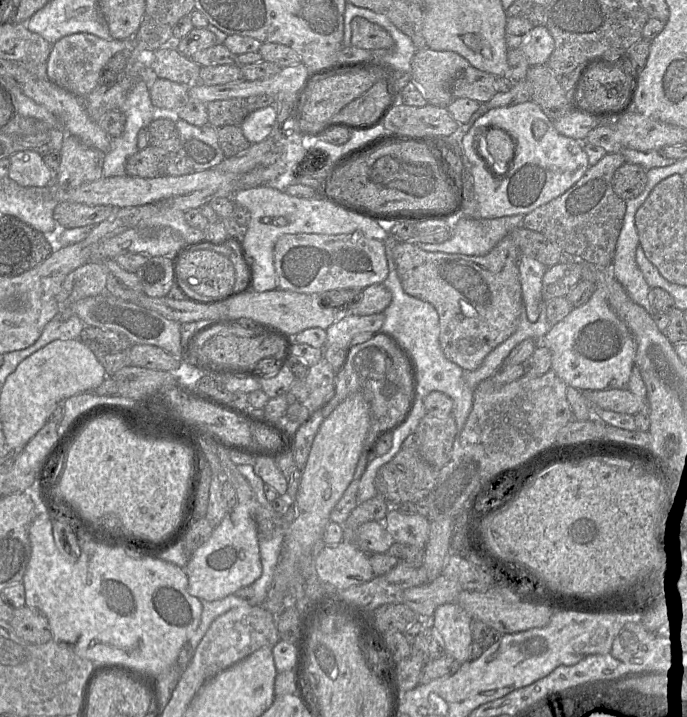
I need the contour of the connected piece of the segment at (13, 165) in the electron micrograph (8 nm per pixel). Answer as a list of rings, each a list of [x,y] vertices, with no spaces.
[[[32,150],[18,151],[9,157],[8,178],[22,187],[46,187],[52,183],[52,172],[43,157]]]

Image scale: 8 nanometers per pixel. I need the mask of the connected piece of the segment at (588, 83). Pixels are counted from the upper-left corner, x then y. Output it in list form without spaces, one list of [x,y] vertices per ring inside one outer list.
[[[596,63],[581,78],[575,102],[591,112],[617,111],[627,104],[631,86],[631,77],[622,65]]]

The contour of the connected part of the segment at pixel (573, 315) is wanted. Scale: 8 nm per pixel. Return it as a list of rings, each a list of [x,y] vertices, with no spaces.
[[[596,287],[591,299],[552,326],[539,344],[551,352],[551,370],[581,392],[626,388],[635,365],[637,341],[610,307],[606,288]]]

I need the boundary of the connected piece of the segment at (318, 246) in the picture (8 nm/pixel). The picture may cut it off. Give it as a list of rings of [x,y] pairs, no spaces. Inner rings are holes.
[[[359,232],[342,235],[306,233],[282,235],[274,246],[274,267],[278,289],[304,294],[320,294],[335,289],[363,290],[372,284],[384,283],[388,276],[384,242],[367,238]]]

